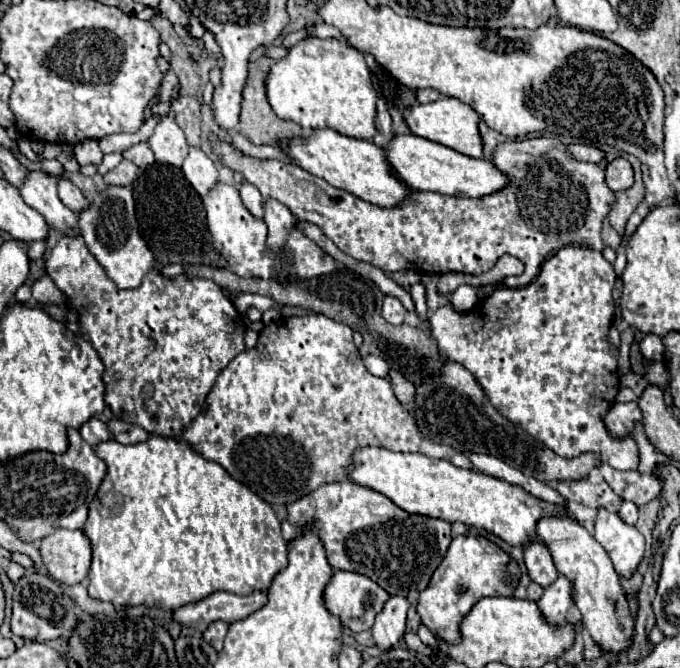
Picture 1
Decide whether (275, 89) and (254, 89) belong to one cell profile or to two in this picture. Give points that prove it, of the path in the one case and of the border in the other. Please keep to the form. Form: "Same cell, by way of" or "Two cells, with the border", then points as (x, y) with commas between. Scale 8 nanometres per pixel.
Two cells, with the border (275, 62), (269, 68), (268, 76), (265, 80), (265, 94), (274, 113), (280, 117)

